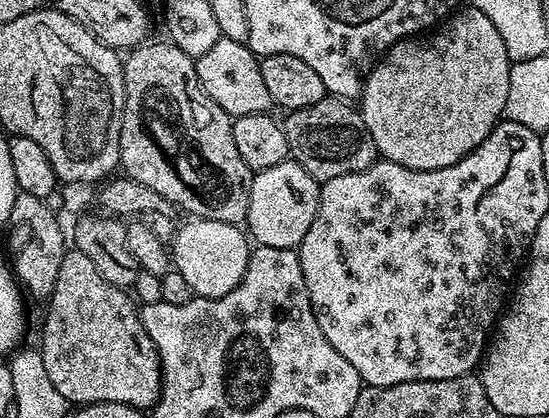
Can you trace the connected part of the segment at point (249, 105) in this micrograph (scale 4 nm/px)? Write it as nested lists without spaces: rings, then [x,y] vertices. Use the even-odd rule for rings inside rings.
[[[221,38],[219,41],[215,41],[215,45],[208,53],[203,53],[195,62],[197,76],[207,93],[207,97],[211,97],[211,101],[215,101],[215,105],[219,105],[219,109],[223,109],[230,117],[250,115],[251,113],[263,115],[274,106],[271,93],[267,93],[267,85],[263,82],[263,73],[258,56],[254,55],[246,44]]]

